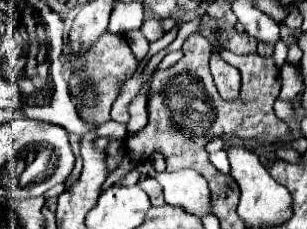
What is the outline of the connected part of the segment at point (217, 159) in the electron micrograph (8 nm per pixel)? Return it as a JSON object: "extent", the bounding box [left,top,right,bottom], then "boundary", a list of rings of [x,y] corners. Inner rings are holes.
{"extent":[209,150,229,174],"boundary":[[[225,150],[213,152],[213,154],[209,156],[209,160],[211,160],[211,164],[213,164],[219,172],[229,174],[229,158],[227,158],[227,152],[225,152]]]}

